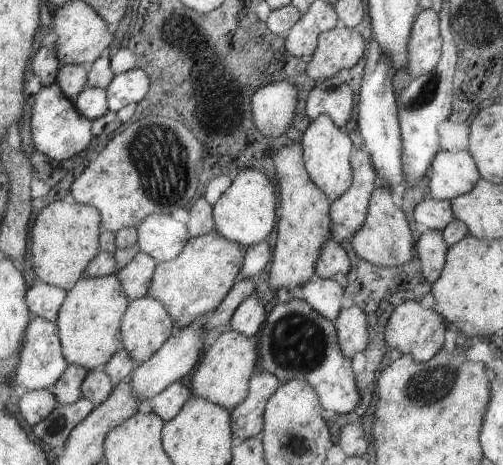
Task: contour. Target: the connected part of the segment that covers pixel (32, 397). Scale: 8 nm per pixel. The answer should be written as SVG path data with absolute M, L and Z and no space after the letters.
M46 389L46 391L32 391L22 395L18 401L18 407L26 423L30 427L36 427L40 421L46 421L50 413L54 413L54 409L60 407L60 403L54 397L54 391Z

